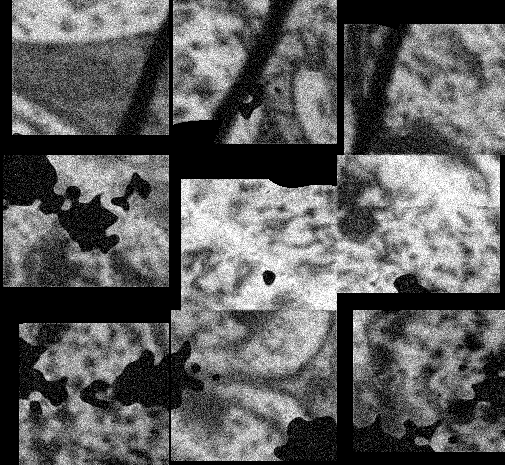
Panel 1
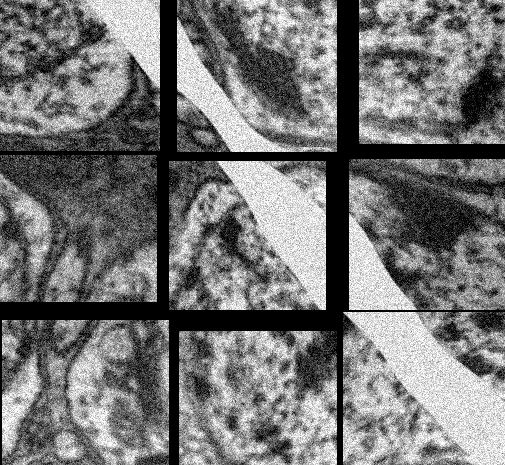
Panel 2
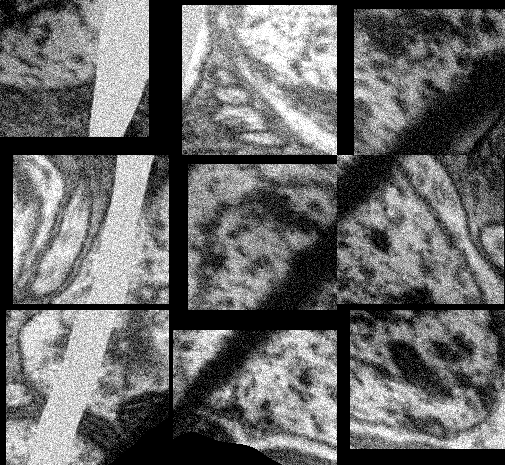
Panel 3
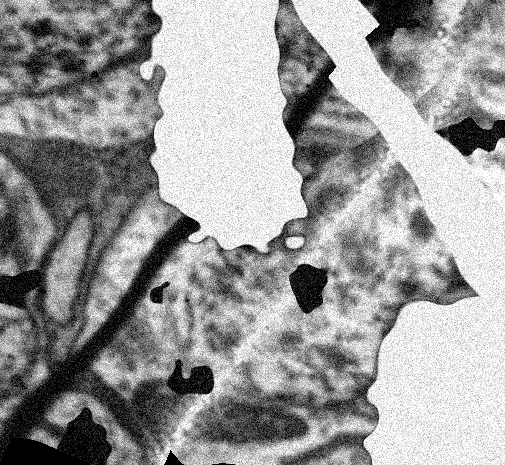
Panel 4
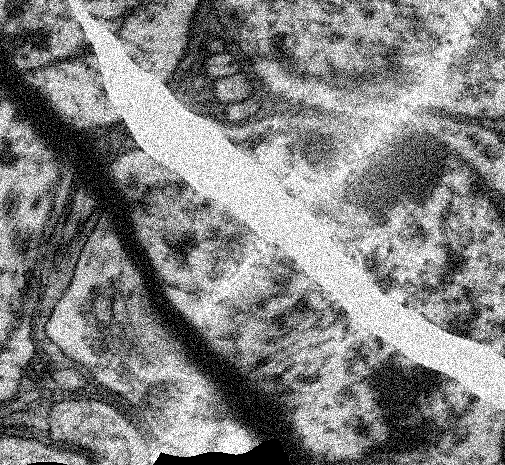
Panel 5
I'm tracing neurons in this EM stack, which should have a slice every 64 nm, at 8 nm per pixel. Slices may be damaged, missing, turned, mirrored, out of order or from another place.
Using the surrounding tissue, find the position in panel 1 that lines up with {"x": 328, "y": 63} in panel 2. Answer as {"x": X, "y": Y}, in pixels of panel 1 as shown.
{"x": 474, "y": 143}

